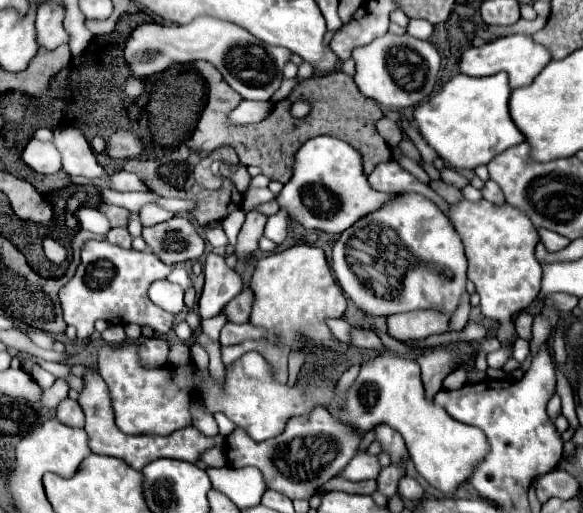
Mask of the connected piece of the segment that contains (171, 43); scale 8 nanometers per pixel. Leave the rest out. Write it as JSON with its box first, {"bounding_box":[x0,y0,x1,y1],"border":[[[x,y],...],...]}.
{"bounding_box":[123,16,289,100],"border":[[[199,16],[193,22],[185,26],[177,24],[139,24],[131,36],[127,38],[127,44],[123,48],[123,58],[137,78],[149,78],[153,74],[159,74],[173,64],[187,64],[205,60],[213,64],[225,78],[225,82],[241,94],[245,100],[269,100],[283,82],[283,66],[289,60],[289,50],[279,46],[269,46],[249,34],[245,28],[219,20],[213,16]]]}

